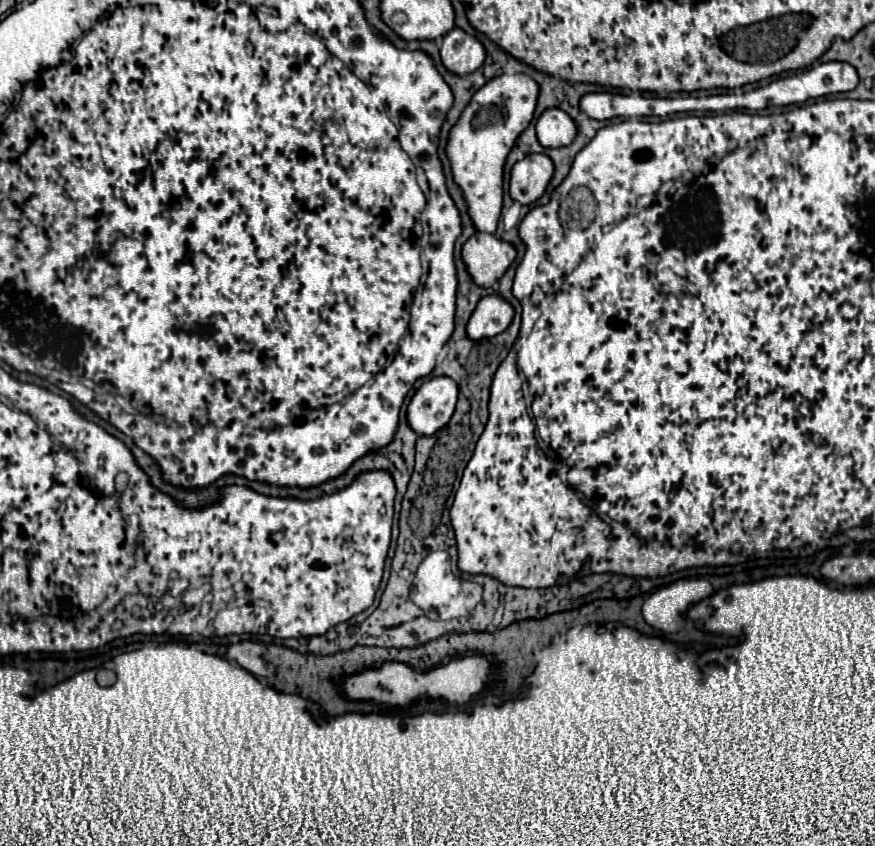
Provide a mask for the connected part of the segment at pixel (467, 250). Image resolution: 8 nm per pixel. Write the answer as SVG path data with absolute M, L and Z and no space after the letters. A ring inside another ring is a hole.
M474 233L462 247L462 261L478 287L492 287L514 259L514 247L490 233Z

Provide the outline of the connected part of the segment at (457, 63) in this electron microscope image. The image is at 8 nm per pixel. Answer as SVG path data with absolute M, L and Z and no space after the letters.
M456 27L444 37L442 47L440 47L440 57L442 57L444 67L450 73L468 75L484 63L486 51L476 37Z

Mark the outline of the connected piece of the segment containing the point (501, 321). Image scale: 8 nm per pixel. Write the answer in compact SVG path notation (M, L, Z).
M488 295L482 297L476 305L472 317L466 325L466 335L472 341L490 339L498 333L502 333L514 317L514 309L508 301L504 301L500 295Z

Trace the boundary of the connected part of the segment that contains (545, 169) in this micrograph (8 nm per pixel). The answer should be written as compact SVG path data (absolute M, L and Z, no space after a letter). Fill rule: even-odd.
M544 153L526 155L512 167L510 177L510 197L522 205L530 205L540 199L552 179L554 165Z

